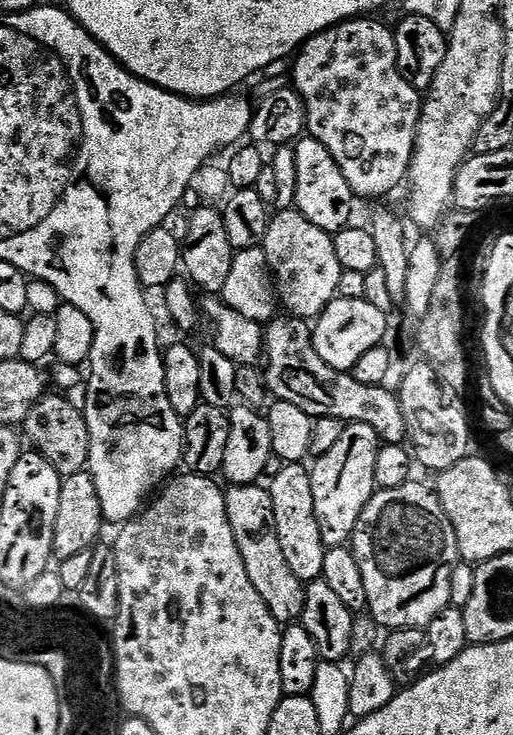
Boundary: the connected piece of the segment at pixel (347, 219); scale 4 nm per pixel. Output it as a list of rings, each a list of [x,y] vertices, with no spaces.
[[[301,138],[295,141],[294,149],[297,158],[297,194],[295,200],[295,211],[302,215],[318,230],[326,230],[333,234],[341,232],[353,223],[352,203],[354,197],[350,182],[346,182],[346,174],[334,162],[330,150],[322,146],[322,142],[311,138]]]

